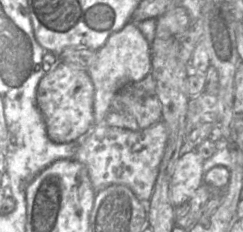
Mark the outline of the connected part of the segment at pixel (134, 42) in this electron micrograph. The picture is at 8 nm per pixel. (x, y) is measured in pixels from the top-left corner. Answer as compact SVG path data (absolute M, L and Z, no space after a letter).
M128 22L121 30L111 34L106 43L96 51L93 63L87 68L94 86L94 123L105 123L111 100L122 86L142 80L151 71L151 45L134 22Z

